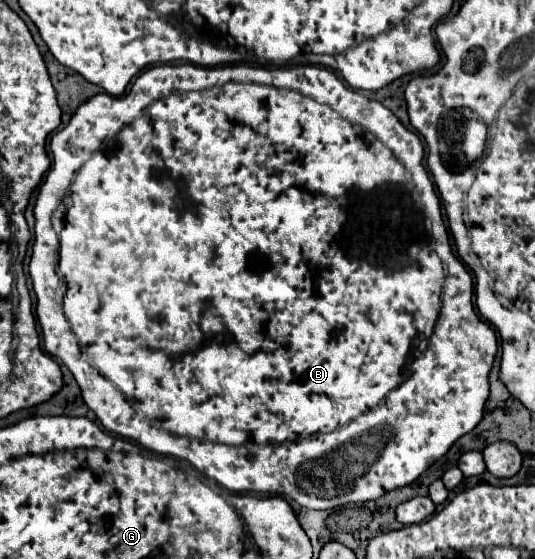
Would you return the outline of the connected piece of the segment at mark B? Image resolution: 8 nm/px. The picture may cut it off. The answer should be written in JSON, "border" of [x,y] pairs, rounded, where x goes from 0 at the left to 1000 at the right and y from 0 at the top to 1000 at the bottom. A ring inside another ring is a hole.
{"border":[[[361,114],[286,118],[271,125],[249,147],[245,161],[234,172],[181,168],[166,175],[163,182],[155,182],[136,204],[136,211],[129,215],[129,222],[118,233],[99,240],[95,272],[99,272],[99,293],[80,329],[73,333],[69,361],[65,361],[65,394],[69,394],[65,436],[62,436],[58,472],[54,472],[62,519],[69,526],[65,558],[80,590],[84,626],[125,651],[144,687],[151,691],[159,723],[181,741],[181,748],[204,773],[215,773],[230,784],[245,784],[282,809],[350,823],[376,848],[406,859],[413,869],[421,869],[432,880],[484,880],[484,884],[529,887],[529,891],[551,894],[566,909],[626,912],[649,902],[679,902],[690,894],[705,894],[720,880],[764,869],[802,834],[809,834],[824,816],[832,816],[854,784],[880,773],[899,755],[903,730],[914,712],[914,665],[921,658],[921,644],[929,633],[929,601],[921,587],[888,562],[888,551],[880,540],[884,497],[873,476],[858,462],[850,462],[850,454],[843,451],[837,415],[824,390],[824,365],[813,347],[802,308],[796,297],[791,297],[791,279],[794,279],[791,254],[776,236],[761,233],[746,218],[746,211],[712,182],[690,179],[675,172],[671,165],[641,154],[641,143],[622,125],[596,122],[596,118],[488,122],[488,118],[462,118],[462,114],[402,118],[402,122],[379,122]],[[716,336],[723,336],[723,361],[716,354],[720,347],[712,347]],[[107,369],[118,372],[118,411],[110,426],[103,422],[103,411],[95,404],[95,383]],[[800,394],[817,404],[813,411],[826,408],[826,420],[811,420],[813,428],[832,428],[828,433],[821,429],[824,458],[817,454],[817,444],[809,436],[806,401],[798,401]],[[108,472],[110,487],[125,508],[125,522],[118,533],[107,526]],[[809,583],[813,583],[813,601],[806,601]],[[772,637],[779,648],[776,648],[776,665],[768,673],[764,644]],[[682,737],[690,739],[686,741],[686,773],[675,773],[671,758],[682,744],[671,744],[671,741]],[[578,823],[585,823],[581,862],[559,862],[563,859],[559,852],[570,855],[570,848],[555,848],[555,844]],[[574,866],[600,866],[600,873],[585,869],[581,877],[574,877]]]}

